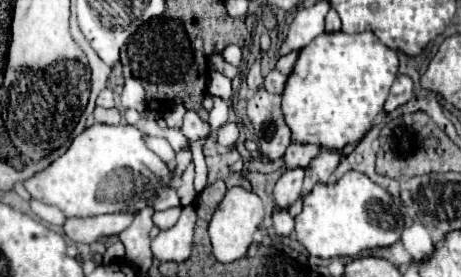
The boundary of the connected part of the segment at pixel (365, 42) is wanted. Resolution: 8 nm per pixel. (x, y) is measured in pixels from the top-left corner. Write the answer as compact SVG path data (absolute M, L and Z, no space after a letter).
M337 31L315 37L311 45L301 49L295 69L291 71L283 91L283 115L291 129L293 141L315 143L319 147L323 145L329 149L345 149L347 145L359 141L369 131L371 121L379 115L389 95L389 87L397 77L397 67L399 67L397 53L381 45L371 31L357 35Z

